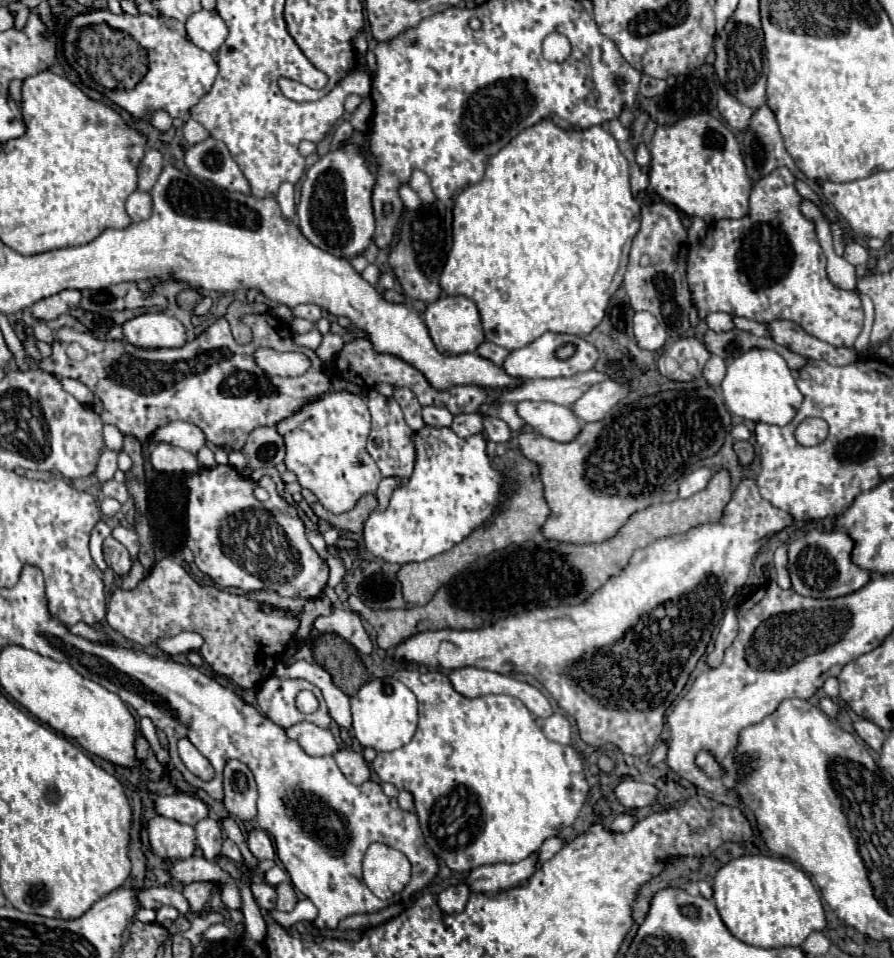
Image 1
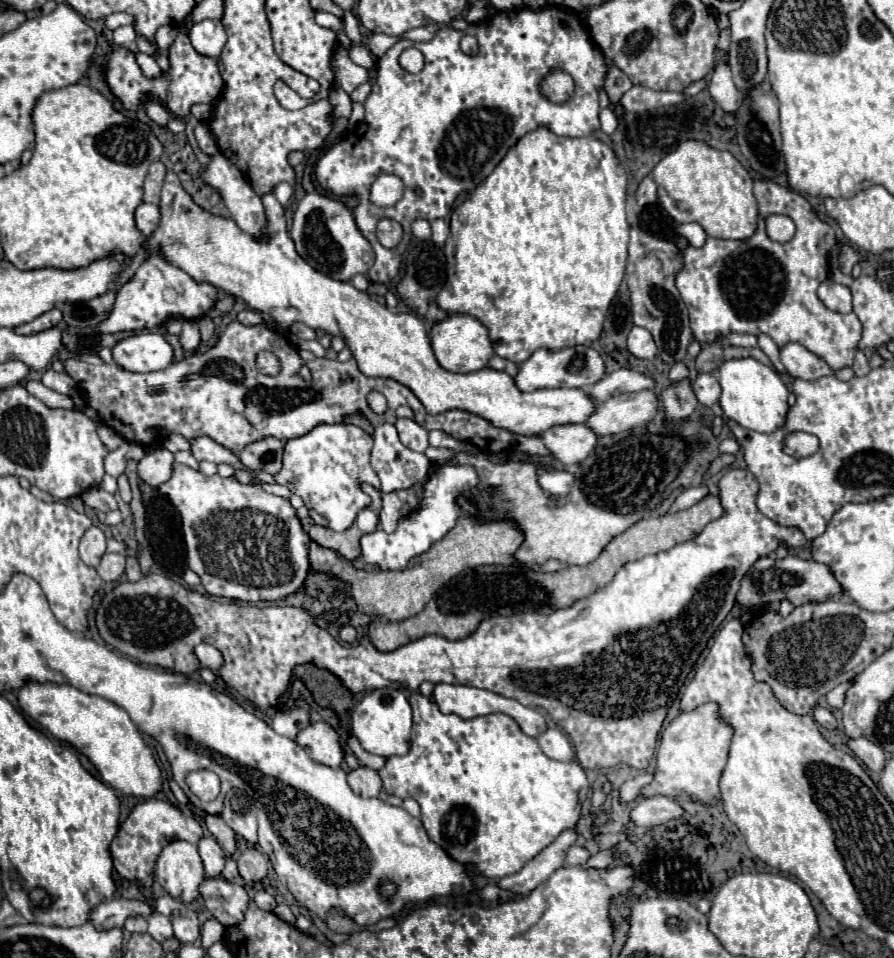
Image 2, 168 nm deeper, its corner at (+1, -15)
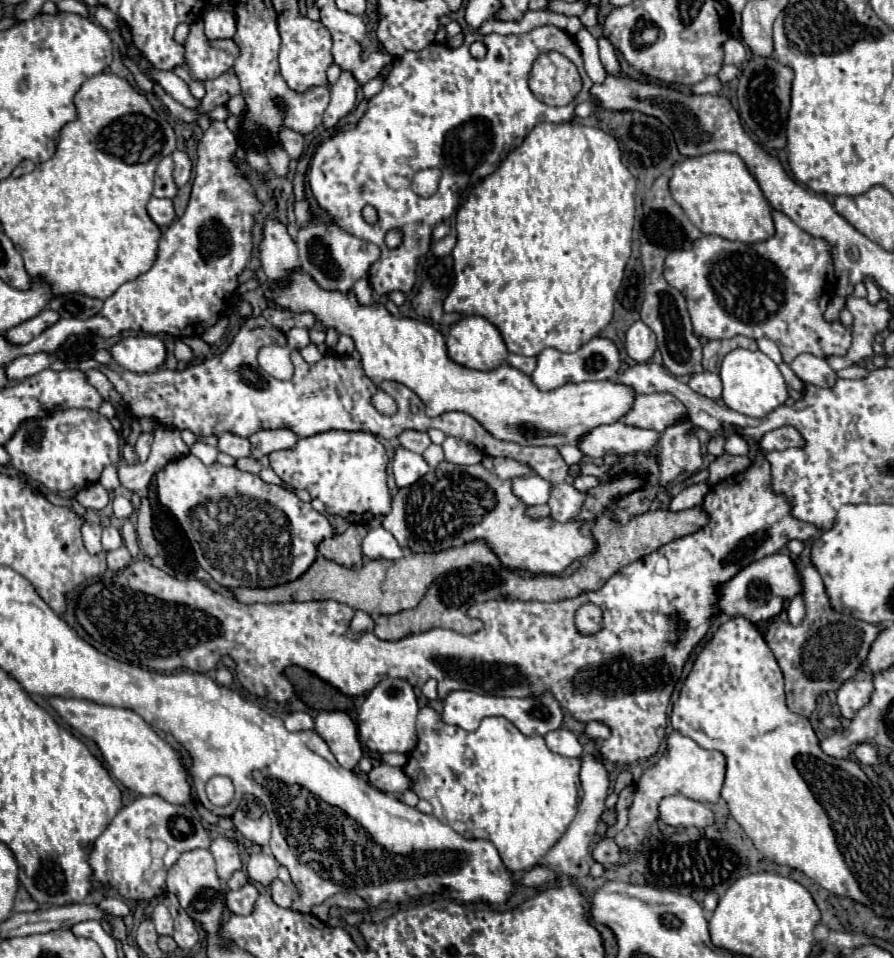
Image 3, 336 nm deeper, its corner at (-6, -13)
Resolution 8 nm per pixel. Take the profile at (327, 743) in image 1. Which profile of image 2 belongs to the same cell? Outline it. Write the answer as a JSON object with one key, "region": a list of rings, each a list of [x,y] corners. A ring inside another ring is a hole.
{"region":[[[312,722],[308,728],[304,728],[296,742],[306,748],[308,756],[320,764],[326,764],[330,768],[340,768],[344,760],[344,750],[340,746],[338,732],[326,724],[326,722]]]}

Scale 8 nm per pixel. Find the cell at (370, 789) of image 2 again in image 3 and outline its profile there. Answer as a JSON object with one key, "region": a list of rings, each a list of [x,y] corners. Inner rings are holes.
{"region":[[[387,764],[373,766],[373,770],[367,774],[371,786],[375,786],[381,792],[391,792],[391,794],[403,794],[409,790],[407,776],[403,774],[401,768],[393,768]]]}

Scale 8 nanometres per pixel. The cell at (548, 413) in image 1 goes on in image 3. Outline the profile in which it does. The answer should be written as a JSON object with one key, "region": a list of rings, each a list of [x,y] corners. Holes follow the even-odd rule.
{"region":[[[613,422],[607,426],[597,426],[583,434],[577,440],[577,448],[585,458],[601,458],[605,454],[631,454],[631,452],[649,452],[659,440],[655,430],[639,430],[623,422]]]}

